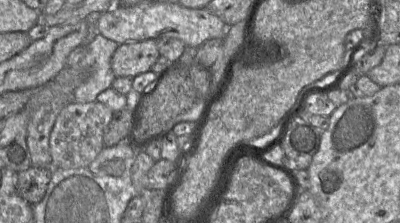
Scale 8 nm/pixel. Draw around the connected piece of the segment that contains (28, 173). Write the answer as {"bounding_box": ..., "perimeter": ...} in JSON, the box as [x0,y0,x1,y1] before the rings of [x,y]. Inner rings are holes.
{"bounding_box":[16,166,51,205],"perimeter":[[[30,166],[18,172],[16,175],[18,194],[31,205],[40,202],[45,195],[51,175],[51,167]]]}

